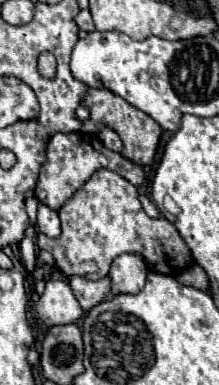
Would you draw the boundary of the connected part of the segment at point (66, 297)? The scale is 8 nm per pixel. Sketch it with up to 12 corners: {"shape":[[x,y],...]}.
{"shape":[[51,279],[37,303],[45,325],[83,315],[69,283]]}

